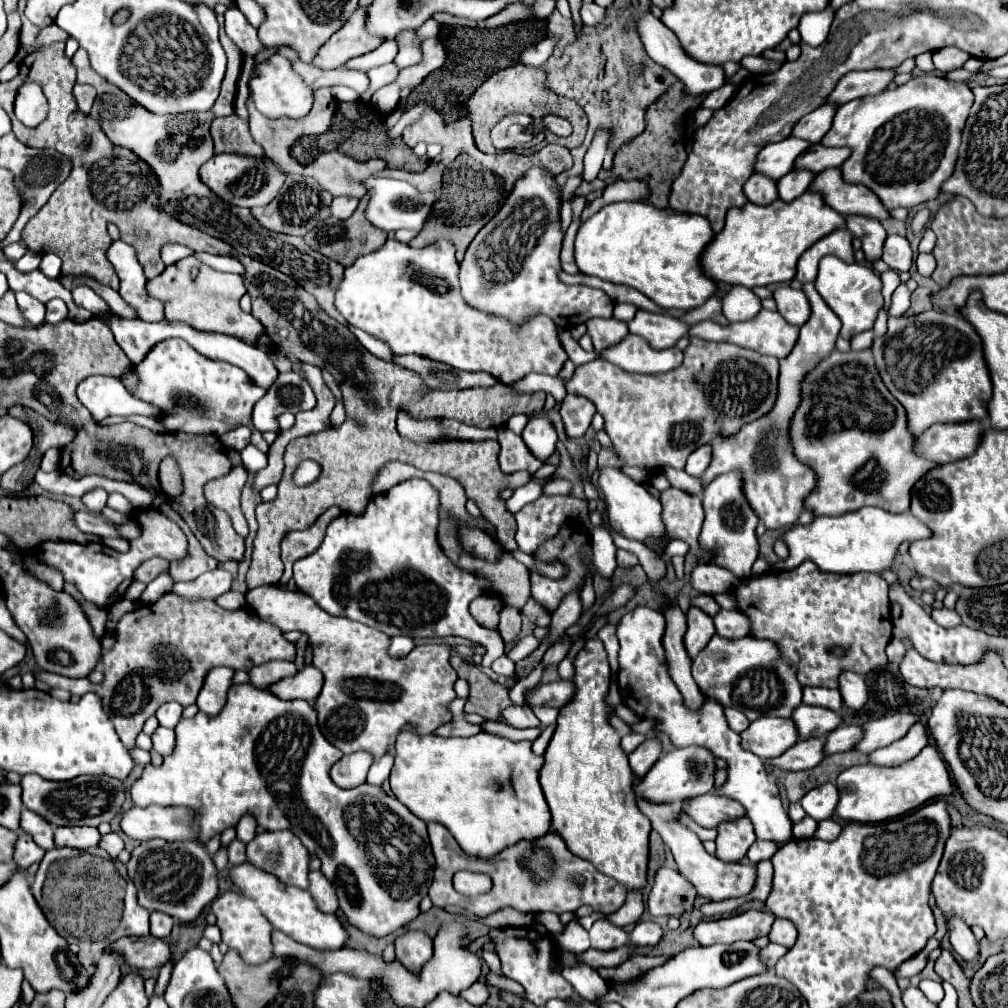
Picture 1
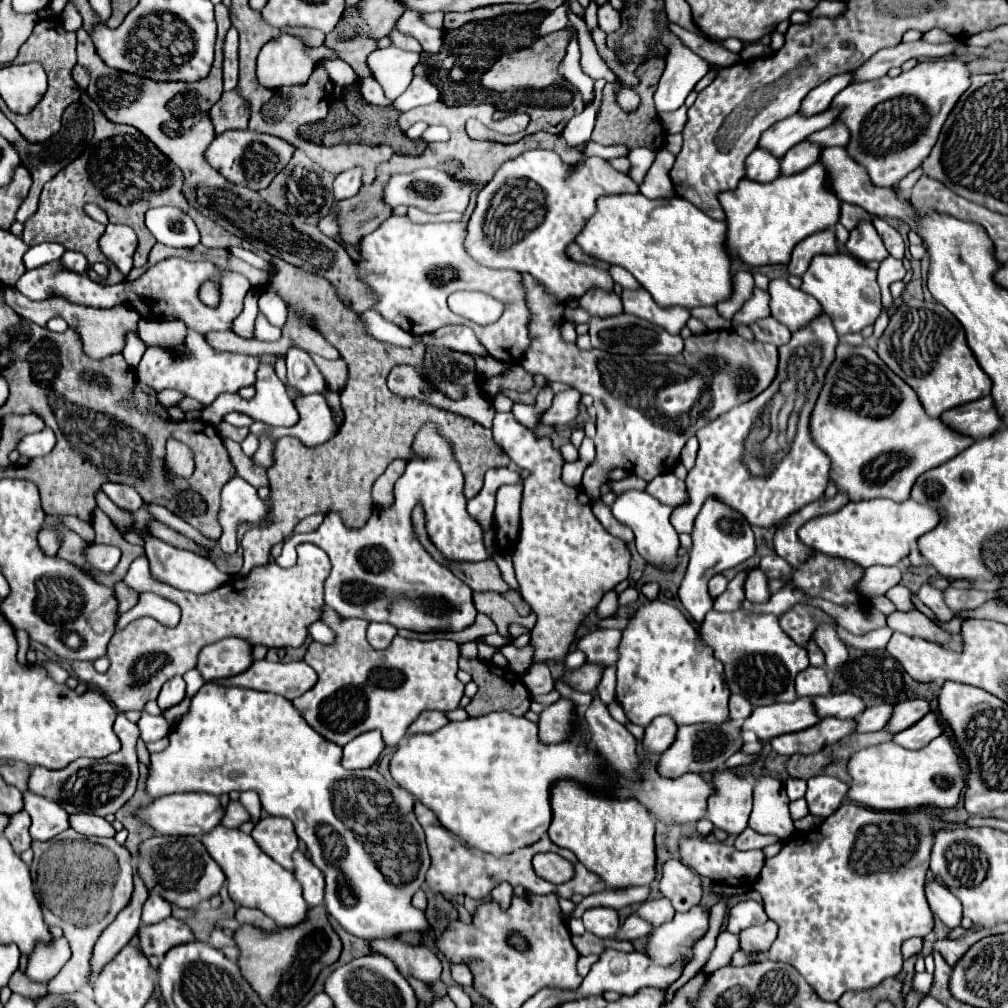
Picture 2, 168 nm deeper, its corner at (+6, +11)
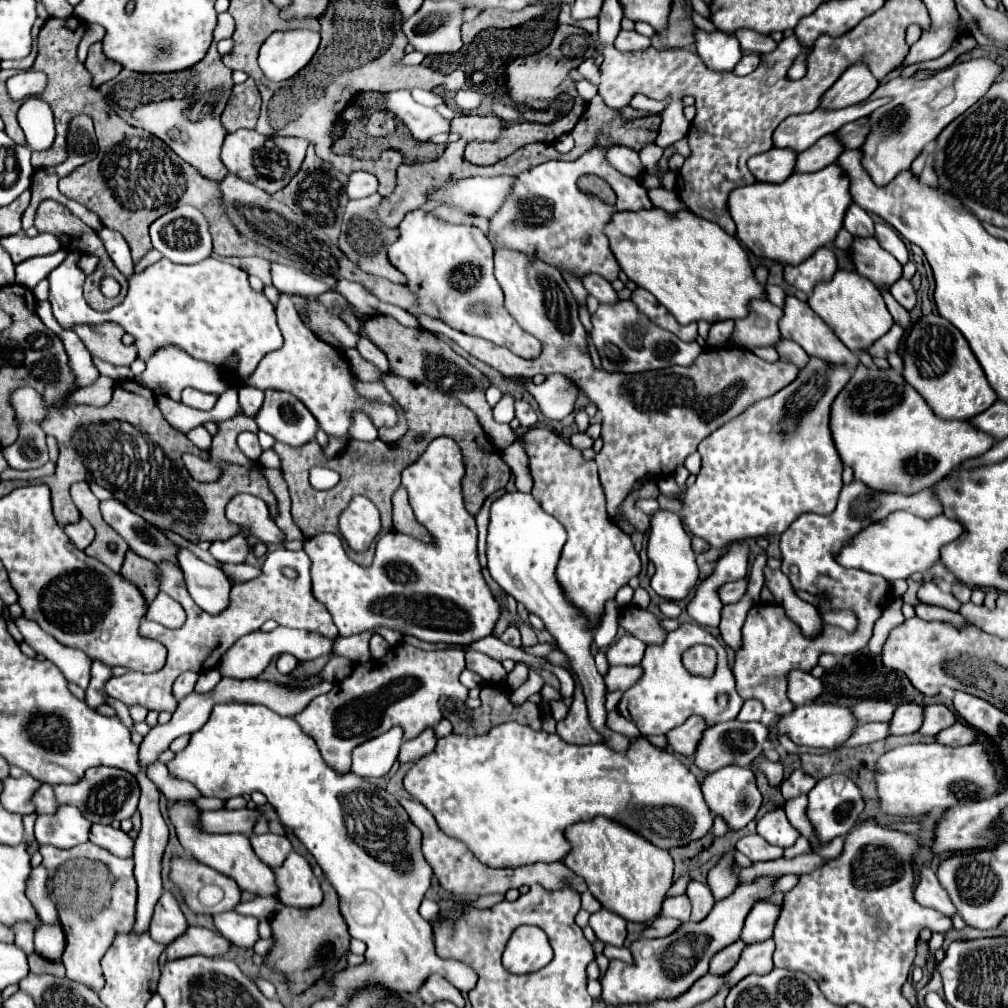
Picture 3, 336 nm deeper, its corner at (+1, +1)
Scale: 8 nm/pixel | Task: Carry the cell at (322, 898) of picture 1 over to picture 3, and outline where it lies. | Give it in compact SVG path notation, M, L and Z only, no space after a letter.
M290 851L282 867L274 867L278 897L290 907L316 907L322 903L320 879L312 873L310 863L296 851Z

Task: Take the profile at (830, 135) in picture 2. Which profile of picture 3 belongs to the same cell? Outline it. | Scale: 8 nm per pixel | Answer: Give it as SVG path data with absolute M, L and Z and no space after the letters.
M866 117L866 119L854 121L854 123L848 123L846 127L842 127L838 131L838 137L846 149L860 149L862 143L866 141L868 133L870 133L870 119Z

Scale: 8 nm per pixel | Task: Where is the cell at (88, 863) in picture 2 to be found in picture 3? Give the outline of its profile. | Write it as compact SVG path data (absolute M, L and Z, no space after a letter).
M90 841L66 851L42 845L40 853L44 857L42 865L50 873L50 897L56 903L58 919L66 935L66 949L62 955L66 977L100 991L104 987L104 975L100 967L102 955L110 947L116 933L130 933L134 927L134 861L120 859Z

